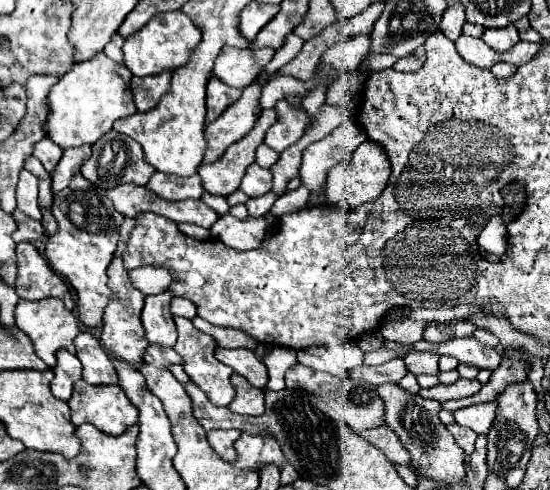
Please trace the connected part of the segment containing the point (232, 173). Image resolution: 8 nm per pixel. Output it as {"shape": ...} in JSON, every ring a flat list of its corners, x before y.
{"shape":[[262,111,256,119,254,131,242,137,238,143,232,143,226,153,214,163,202,163,198,167,198,175,202,177,202,185,206,193,228,197,238,183,250,163,254,163,256,147,262,143,266,129,274,123,274,111]]}

